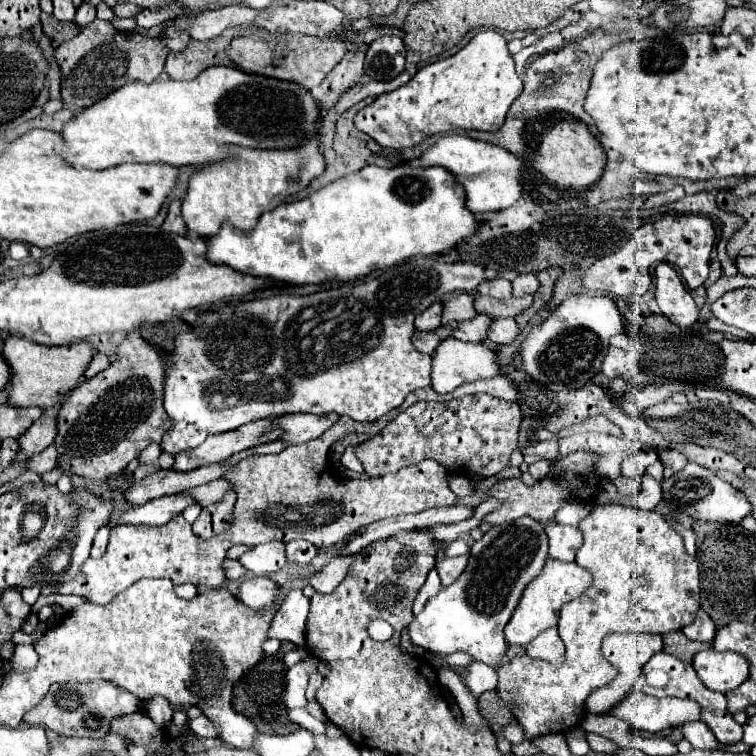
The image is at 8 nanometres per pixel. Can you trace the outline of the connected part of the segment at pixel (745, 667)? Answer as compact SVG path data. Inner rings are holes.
M699 651L693 657L693 669L703 685L717 693L727 693L739 687L749 675L749 663L743 655L733 651Z

